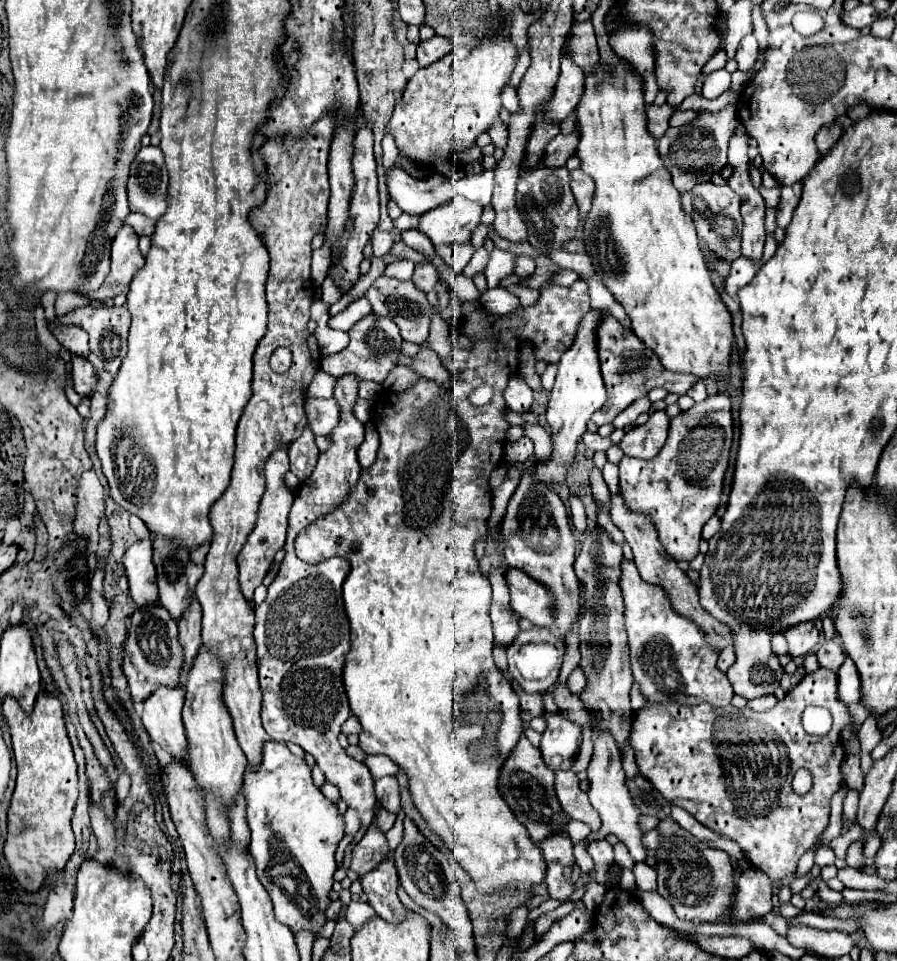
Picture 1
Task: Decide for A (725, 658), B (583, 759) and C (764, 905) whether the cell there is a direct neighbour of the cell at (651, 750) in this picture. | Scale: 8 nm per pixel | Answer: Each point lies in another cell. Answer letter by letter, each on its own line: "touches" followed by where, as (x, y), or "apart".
A: apart
B: apart
C: touches (762, 872)

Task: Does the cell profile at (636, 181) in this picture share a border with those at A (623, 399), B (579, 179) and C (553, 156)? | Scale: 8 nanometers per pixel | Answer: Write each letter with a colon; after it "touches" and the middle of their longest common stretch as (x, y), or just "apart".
A: touches (658, 357)
B: touches (594, 188)
C: touches (578, 141)

